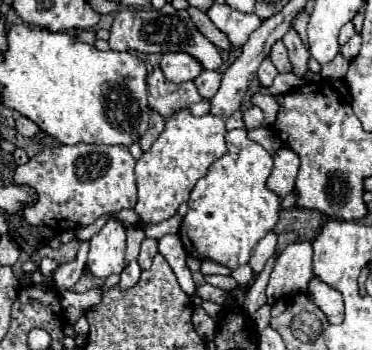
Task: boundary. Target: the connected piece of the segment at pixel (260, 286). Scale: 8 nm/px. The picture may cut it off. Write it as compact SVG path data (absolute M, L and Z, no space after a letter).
M272 256L272 258L266 262L264 270L260 272L260 276L256 278L256 282L252 284L252 288L250 288L250 292L248 292L248 298L244 300L244 310L246 310L248 314L254 314L260 306L266 304L266 294L264 294L264 292L266 292L266 284L268 284L268 278L270 278L270 272L272 272L274 264L276 264L276 258Z

